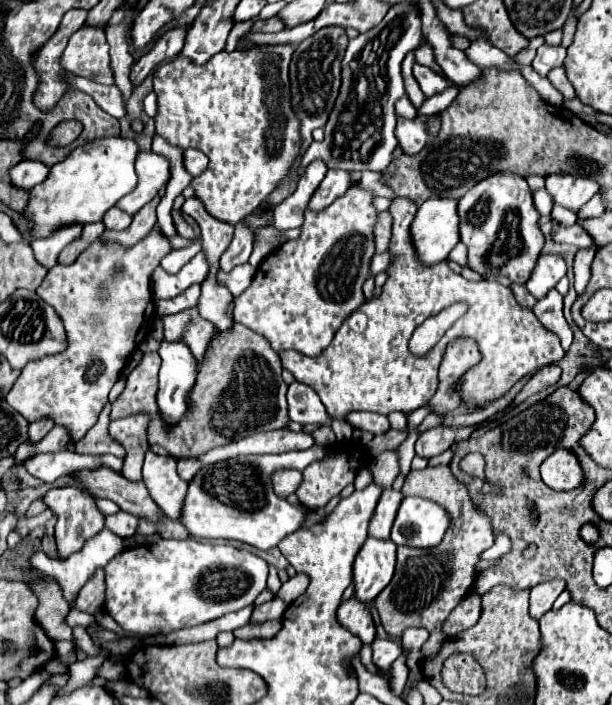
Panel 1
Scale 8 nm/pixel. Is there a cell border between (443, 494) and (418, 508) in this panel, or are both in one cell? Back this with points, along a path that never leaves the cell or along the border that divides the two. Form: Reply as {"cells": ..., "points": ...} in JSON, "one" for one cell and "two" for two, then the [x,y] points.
{"cells":"two","points":[[404,497],[422,497],[445,508],[449,524],[441,541]]}

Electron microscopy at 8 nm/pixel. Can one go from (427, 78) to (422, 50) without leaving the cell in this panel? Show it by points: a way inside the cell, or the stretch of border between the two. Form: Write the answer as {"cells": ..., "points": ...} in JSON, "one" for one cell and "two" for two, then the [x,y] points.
{"cells":"two","points":[[416,62],[420,63],[422,66],[433,68],[435,71],[441,71]]}

